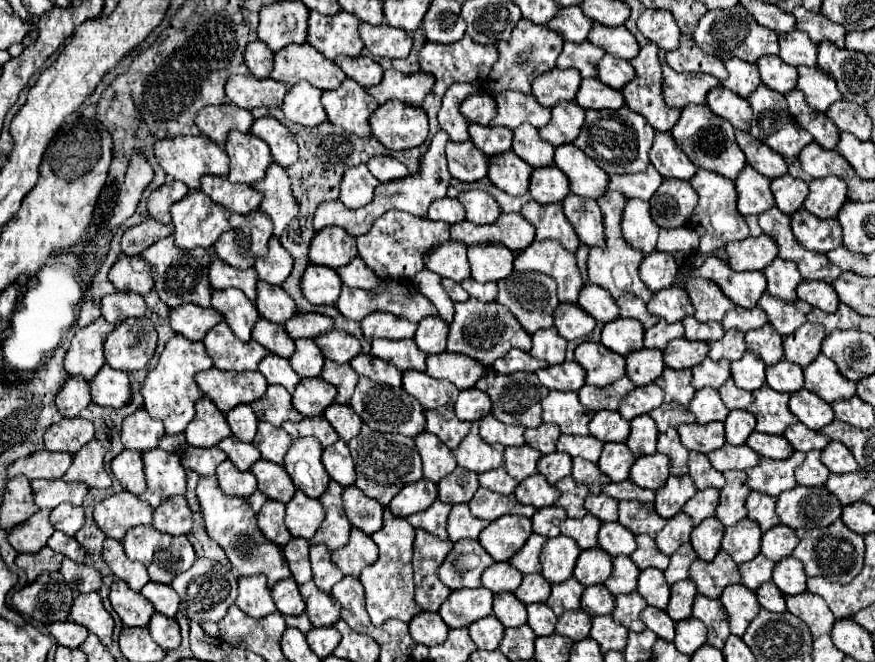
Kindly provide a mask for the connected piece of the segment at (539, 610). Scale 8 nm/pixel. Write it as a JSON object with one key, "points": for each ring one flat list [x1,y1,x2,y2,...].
{"points":[[527,604,527,612,529,612,527,624,533,628,537,636,549,636,555,632,557,616,553,614,551,608,547,608,547,604]]}

